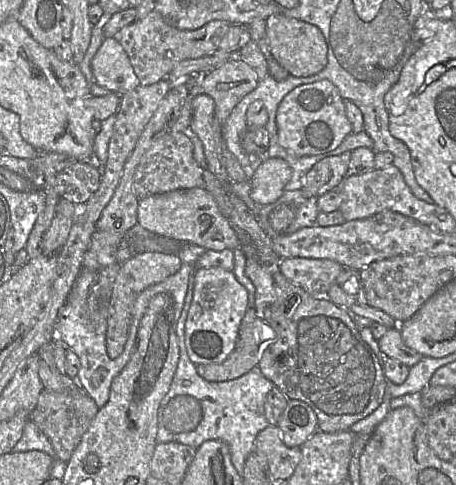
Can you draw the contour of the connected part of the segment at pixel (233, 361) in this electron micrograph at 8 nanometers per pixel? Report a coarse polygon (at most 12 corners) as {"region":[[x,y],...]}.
{"region":[[249,307],[222,363],[199,364],[210,382],[257,369],[275,331]]}

